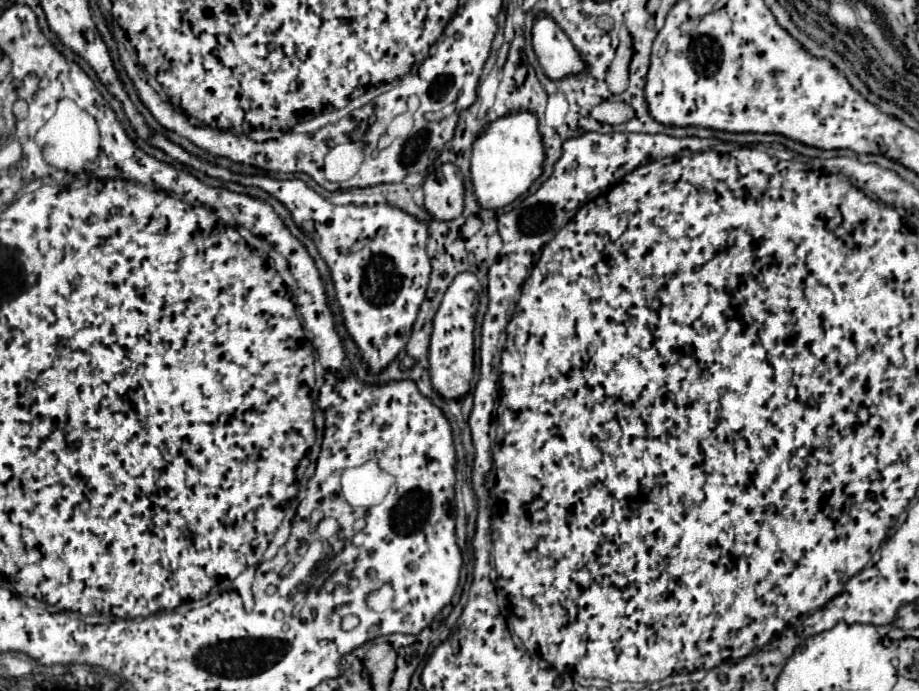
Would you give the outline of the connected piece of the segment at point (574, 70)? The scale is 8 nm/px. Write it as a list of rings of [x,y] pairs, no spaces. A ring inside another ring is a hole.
[[[546,15],[534,23],[532,45],[548,79],[556,81],[586,71],[586,63],[568,35]]]

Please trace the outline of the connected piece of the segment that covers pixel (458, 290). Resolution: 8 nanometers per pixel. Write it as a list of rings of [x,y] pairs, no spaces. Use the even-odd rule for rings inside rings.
[[[474,273],[456,275],[434,315],[430,337],[430,381],[442,399],[462,399],[470,391],[474,373],[474,313],[478,309],[478,293],[481,290],[480,281]]]

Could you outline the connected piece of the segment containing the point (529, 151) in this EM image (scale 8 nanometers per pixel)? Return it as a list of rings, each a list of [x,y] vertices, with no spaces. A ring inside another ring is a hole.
[[[512,113],[490,123],[486,133],[478,137],[472,151],[472,185],[476,201],[482,209],[502,209],[516,197],[526,193],[542,173],[544,145],[538,133],[538,119],[528,113]]]

